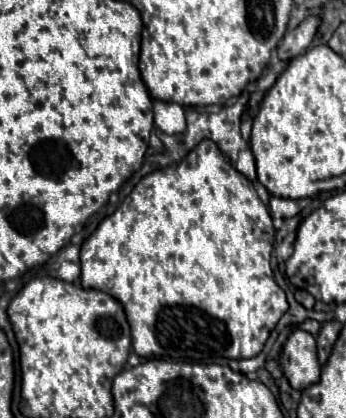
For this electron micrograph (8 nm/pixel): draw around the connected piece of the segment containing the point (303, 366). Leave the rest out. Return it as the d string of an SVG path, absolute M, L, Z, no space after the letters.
M295 330L289 334L283 346L283 374L295 390L303 390L319 380L321 366L315 338L309 332Z

